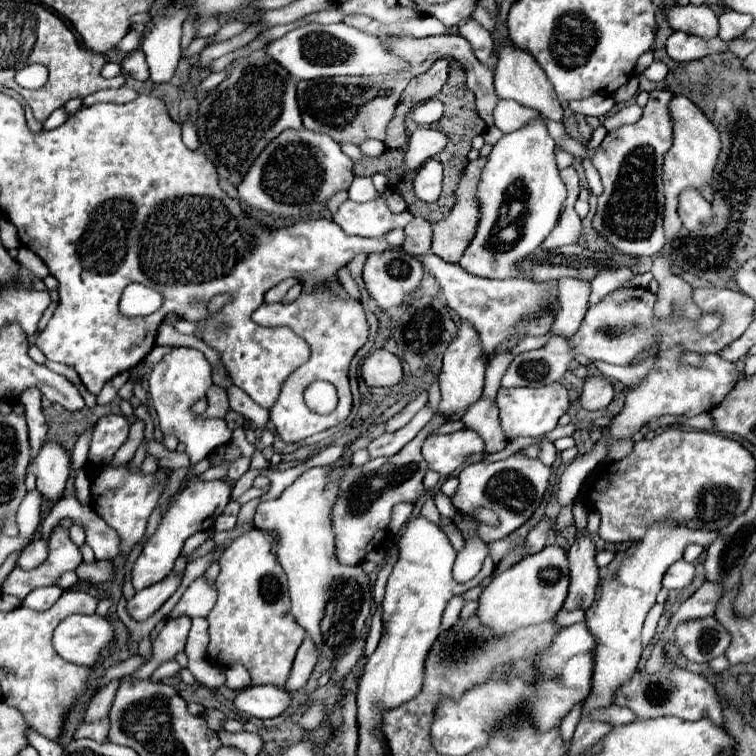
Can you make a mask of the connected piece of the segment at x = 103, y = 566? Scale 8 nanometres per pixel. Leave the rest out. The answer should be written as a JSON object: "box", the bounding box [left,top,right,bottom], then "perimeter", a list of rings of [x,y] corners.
{"box":[75,560,115,584],"perimeter":[[[95,560],[91,564],[81,562],[81,566],[75,572],[77,572],[79,580],[91,582],[91,584],[113,582],[113,578],[115,578],[115,568],[113,568],[113,562],[109,562],[109,560]]]}

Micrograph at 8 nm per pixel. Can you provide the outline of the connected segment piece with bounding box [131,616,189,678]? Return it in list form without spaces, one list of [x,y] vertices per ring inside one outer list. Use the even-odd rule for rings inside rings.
[[[179,616],[179,618],[167,620],[163,630],[159,632],[159,636],[153,640],[153,656],[147,660],[147,664],[143,664],[131,676],[149,678],[157,670],[157,666],[161,666],[163,662],[175,660],[175,656],[185,650],[187,624],[189,624],[187,616]]]

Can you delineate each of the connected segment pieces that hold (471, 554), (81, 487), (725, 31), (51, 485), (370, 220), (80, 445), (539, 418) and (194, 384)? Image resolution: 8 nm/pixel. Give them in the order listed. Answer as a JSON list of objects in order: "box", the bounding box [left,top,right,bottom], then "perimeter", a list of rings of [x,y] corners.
[{"box":[453,512,487,582],"perimeter":[[[457,512],[453,516],[453,524],[459,528],[459,532],[465,540],[463,550],[457,554],[457,560],[453,566],[453,578],[457,582],[467,582],[481,570],[481,564],[487,556],[487,544],[483,544],[483,540],[479,538],[477,528],[469,520],[469,516]]]},{"box":[75,466,89,506],"perimeter":[[[85,466],[75,476],[75,496],[83,506],[89,506],[89,484],[87,484],[87,472]]]},{"box":[719,12,753,40],"perimeter":[[[723,12],[719,16],[719,38],[721,40],[733,40],[745,34],[745,30],[753,24],[753,18],[749,14],[741,12]]]},{"box":[31,442,69,506],"perimeter":[[[45,442],[31,464],[37,476],[37,490],[43,500],[53,506],[63,496],[65,482],[69,478],[69,454],[61,446]]]},{"box":[333,196,413,238],"perimeter":[[[379,196],[369,202],[345,200],[339,206],[339,210],[333,214],[333,220],[347,234],[375,238],[375,236],[383,236],[393,228],[405,228],[413,220],[413,214],[389,212],[389,208],[385,206],[385,200]]]},{"box":[71,430,91,472],"perimeter":[[[85,430],[83,432],[83,436],[77,440],[77,444],[75,444],[75,448],[73,448],[73,452],[71,452],[71,468],[77,472],[83,464],[85,464],[85,460],[87,460],[87,438],[89,438],[89,432],[91,430]]]},{"box":[497,384,569,440],"perimeter":[[[549,384],[541,388],[501,388],[497,394],[497,406],[501,430],[509,440],[517,436],[535,438],[551,432],[557,426],[557,420],[569,408],[569,394],[563,384]]]},{"box":[149,348,231,462],"perimeter":[[[173,348],[161,362],[153,366],[149,376],[149,394],[153,400],[153,408],[159,416],[159,426],[163,434],[175,434],[179,442],[183,442],[191,462],[203,460],[207,454],[215,452],[217,446],[223,446],[231,438],[231,430],[225,426],[223,420],[205,420],[201,426],[195,424],[195,414],[189,410],[191,404],[205,396],[207,388],[211,386],[211,366],[199,350],[193,348]]]}]

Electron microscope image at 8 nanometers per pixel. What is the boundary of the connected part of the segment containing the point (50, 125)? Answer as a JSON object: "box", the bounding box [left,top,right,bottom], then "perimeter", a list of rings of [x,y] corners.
{"box":[43,108,67,130],"perimeter":[[[57,108],[45,122],[43,122],[43,130],[53,130],[53,128],[57,128],[57,126],[61,126],[63,122],[67,120],[67,114],[65,114],[65,110],[63,108]]]}

